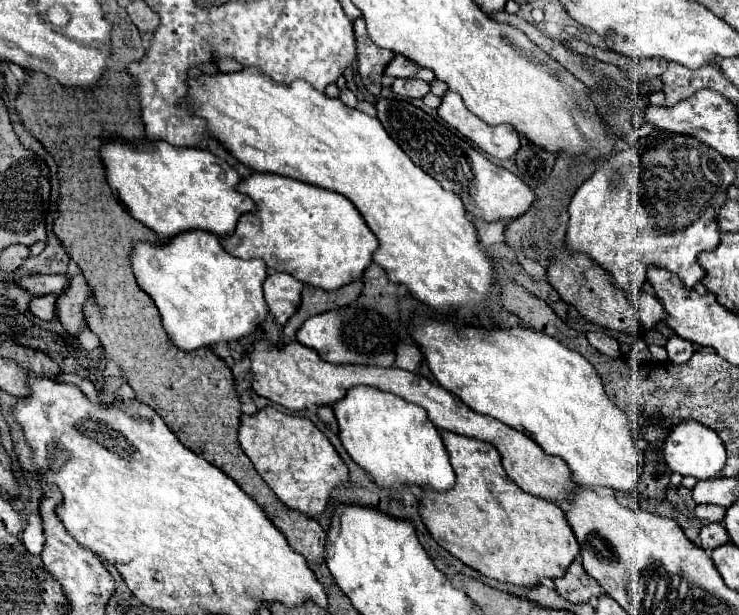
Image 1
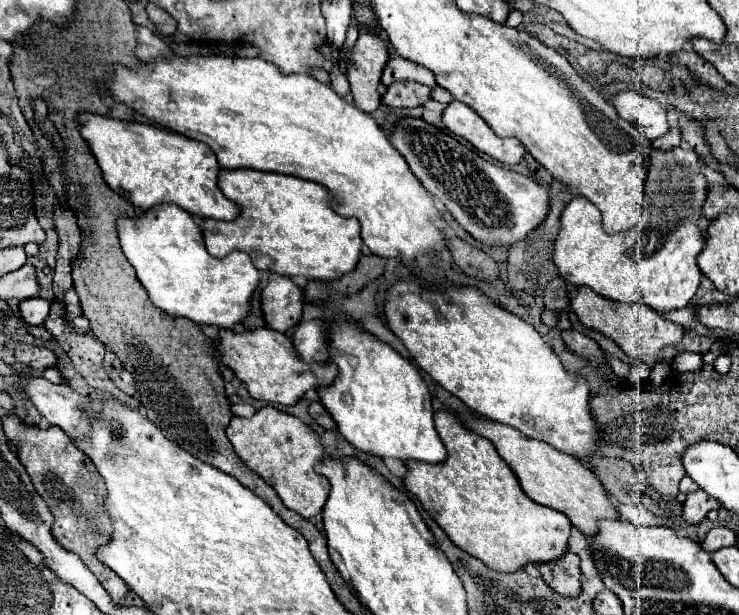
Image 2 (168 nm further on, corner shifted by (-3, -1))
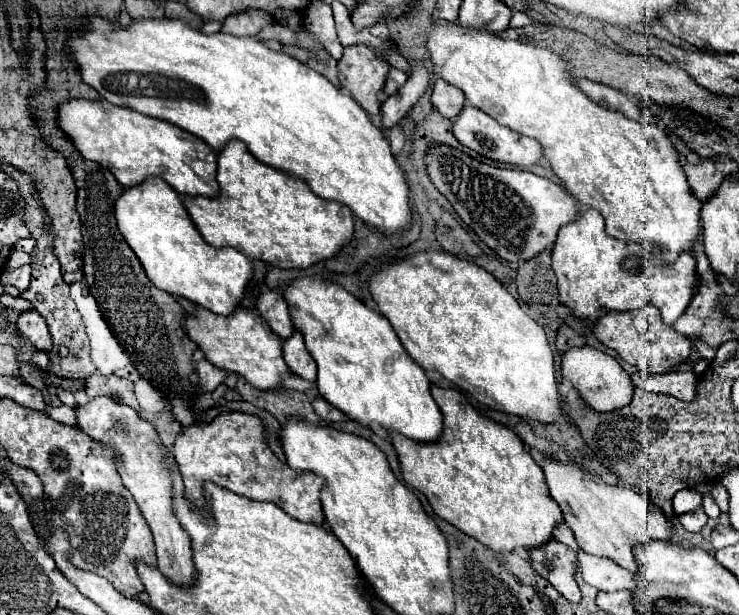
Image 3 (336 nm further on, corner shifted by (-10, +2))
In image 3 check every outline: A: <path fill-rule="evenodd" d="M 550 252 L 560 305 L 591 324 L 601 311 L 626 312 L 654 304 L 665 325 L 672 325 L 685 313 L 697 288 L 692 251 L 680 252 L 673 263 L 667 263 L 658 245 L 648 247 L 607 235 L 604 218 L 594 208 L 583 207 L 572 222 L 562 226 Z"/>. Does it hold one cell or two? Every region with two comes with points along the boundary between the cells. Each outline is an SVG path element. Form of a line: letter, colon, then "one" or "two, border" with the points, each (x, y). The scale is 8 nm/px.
A: one

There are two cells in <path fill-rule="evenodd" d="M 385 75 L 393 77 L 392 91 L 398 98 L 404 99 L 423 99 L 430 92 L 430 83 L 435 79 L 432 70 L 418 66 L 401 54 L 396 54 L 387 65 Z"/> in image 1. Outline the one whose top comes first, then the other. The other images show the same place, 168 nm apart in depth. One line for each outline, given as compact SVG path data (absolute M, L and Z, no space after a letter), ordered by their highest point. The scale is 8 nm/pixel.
M396 54L391 63L385 68L385 75L397 78L421 79L425 82L432 82L435 74L432 70L418 66L413 60L409 60L401 54Z
M397 78L391 86L398 98L422 98L430 92L430 82L421 79Z

